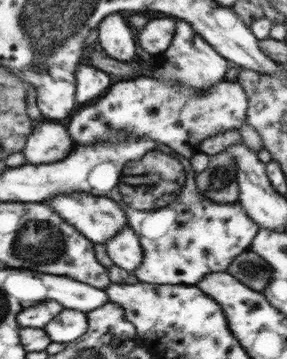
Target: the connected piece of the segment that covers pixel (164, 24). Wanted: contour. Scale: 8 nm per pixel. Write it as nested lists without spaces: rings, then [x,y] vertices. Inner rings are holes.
[[[173,17],[150,20],[146,27],[138,32],[138,43],[140,44],[138,49],[146,54],[162,56],[162,53],[172,43],[175,29],[176,21]]]

